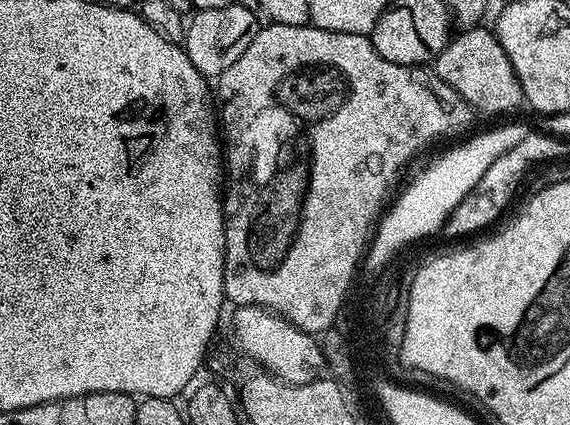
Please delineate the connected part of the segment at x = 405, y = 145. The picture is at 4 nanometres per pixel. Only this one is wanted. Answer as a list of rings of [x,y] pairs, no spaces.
[[[269,22],[269,23],[266,23],[266,24],[265,24],[265,25],[264,25],[264,26],[261,26],[261,27],[258,27],[258,30],[257,30],[257,33],[256,33],[256,34],[255,34],[255,38],[251,38],[251,46],[247,46],[247,50],[243,50],[243,55],[242,55],[242,56],[241,56],[241,57],[240,57],[240,58],[238,58],[238,60],[236,60],[236,61],[235,61],[235,62],[234,62],[234,63],[233,63],[233,64],[232,64],[232,65],[231,65],[231,66],[227,66],[227,70],[223,70],[223,74],[222,74],[222,75],[221,75],[221,76],[219,76],[219,77],[216,77],[216,80],[215,80],[215,100],[216,100],[216,103],[217,103],[217,104],[218,104],[218,105],[219,105],[219,132],[220,132],[220,135],[221,135],[221,136],[222,136],[222,137],[223,137],[223,164],[224,164],[224,167],[225,167],[225,168],[226,168],[226,169],[227,169],[227,191],[226,191],[226,192],[225,192],[225,193],[224,193],[224,196],[223,196],[223,207],[224,207],[224,209],[225,209],[225,298],[226,298],[226,301],[228,301],[228,303],[229,303],[229,304],[230,304],[230,305],[233,305],[233,306],[236,306],[236,305],[238,305],[238,304],[242,304],[242,305],[243,305],[243,306],[259,306],[259,307],[260,307],[260,308],[268,308],[268,309],[269,309],[269,311],[270,311],[270,312],[275,312],[275,313],[277,313],[277,315],[278,315],[278,316],[281,316],[281,317],[282,317],[282,318],[284,318],[284,320],[289,320],[289,321],[290,321],[290,322],[292,322],[292,324],[294,324],[294,326],[296,326],[296,328],[298,328],[298,329],[299,329],[299,330],[303,330],[303,331],[304,331],[304,332],[311,332],[311,333],[314,333],[314,334],[325,334],[325,333],[328,333],[328,332],[329,332],[329,331],[330,331],[330,329],[332,329],[332,328],[333,328],[333,326],[334,326],[334,324],[335,324],[335,322],[336,322],[336,318],[337,318],[337,315],[339,315],[339,314],[340,314],[340,313],[341,313],[341,311],[342,311],[342,309],[343,309],[343,305],[344,305],[344,304],[345,304],[345,303],[343,303],[343,302],[344,302],[344,300],[345,300],[345,295],[347,295],[347,294],[348,294],[348,292],[349,292],[349,287],[351,287],[351,286],[352,286],[352,284],[353,284],[353,275],[355,275],[355,274],[356,274],[356,272],[357,272],[357,268],[358,268],[358,272],[359,272],[359,265],[360,265],[360,264],[361,264],[361,263],[362,263],[362,260],[363,260],[363,257],[364,257],[364,256],[365,256],[365,255],[366,255],[366,252],[367,252],[367,245],[368,245],[368,244],[369,244],[369,243],[370,243],[370,240],[371,240],[371,233],[372,233],[372,232],[373,232],[373,231],[374,231],[374,228],[375,228],[375,225],[376,225],[376,224],[377,224],[377,223],[378,223],[378,220],[379,220],[379,217],[380,217],[380,216],[381,216],[381,215],[382,215],[382,212],[383,212],[383,207],[382,207],[382,208],[381,208],[381,203],[383,203],[383,202],[384,202],[384,200],[385,200],[385,195],[387,195],[387,194],[388,194],[388,192],[389,192],[389,187],[391,187],[391,186],[392,186],[392,184],[393,184],[393,179],[395,179],[395,178],[396,178],[396,176],[397,176],[397,175],[399,175],[399,174],[400,174],[400,172],[401,172],[401,167],[403,167],[403,166],[404,166],[404,164],[405,164],[405,163],[407,163],[407,162],[408,162],[408,160],[409,160],[409,159],[411,159],[411,158],[412,158],[412,156],[413,156],[413,155],[415,155],[415,154],[416,154],[416,152],[417,152],[417,151],[419,151],[419,150],[420,150],[420,148],[425,148],[425,147],[427,147],[427,146],[428,146],[428,144],[429,144],[429,143],[431,143],[431,142],[432,142],[432,140],[437,140],[437,139],[439,139],[439,138],[440,138],[440,136],[453,136],[453,135],[455,135],[455,134],[456,134],[456,132],[465,132],[465,131],[466,131],[466,132],[465,132],[465,133],[468,133],[468,132],[469,132],[469,131],[470,131],[470,129],[469,129],[469,130],[468,130],[468,128],[469,128],[469,123],[471,123],[471,122],[472,122],[472,120],[473,120],[473,119],[475,119],[475,113],[474,113],[474,111],[473,111],[473,109],[472,109],[472,108],[470,108],[470,107],[469,107],[469,104],[468,104],[468,103],[467,103],[467,101],[465,101],[465,99],[463,99],[463,98],[462,98],[462,96],[460,96],[460,95],[459,95],[459,93],[457,93],[457,92],[456,92],[456,91],[455,91],[455,90],[451,90],[451,86],[447,86],[447,82],[443,82],[443,78],[439,78],[439,77],[438,77],[438,76],[437,76],[437,73],[436,73],[436,71],[433,71],[433,70],[430,70],[430,69],[429,69],[429,68],[428,68],[428,67],[425,67],[425,66],[414,66],[414,65],[411,65],[411,64],[396,64],[396,63],[395,63],[395,62],[387,62],[387,58],[383,58],[383,57],[382,57],[382,56],[380,56],[380,55],[379,55],[379,53],[377,53],[377,51],[376,51],[376,50],[375,50],[375,46],[374,46],[374,45],[373,45],[373,41],[372,41],[372,39],[370,39],[370,37],[369,37],[369,36],[368,36],[368,35],[363,35],[363,36],[360,36],[360,35],[359,35],[359,34],[343,34],[343,33],[342,33],[342,32],[332,32],[332,31],[331,31],[331,30],[323,30],[323,29],[322,29],[322,28],[314,28],[314,27],[312,27],[312,26],[310,26],[310,25],[309,25],[309,24],[304,24],[304,25],[303,25],[303,26],[283,26],[283,25],[282,25],[282,24],[275,24],[275,23],[272,23],[272,22]]]

